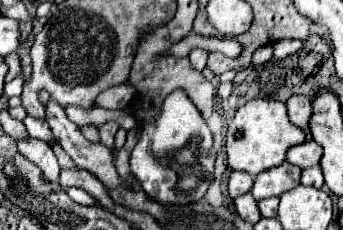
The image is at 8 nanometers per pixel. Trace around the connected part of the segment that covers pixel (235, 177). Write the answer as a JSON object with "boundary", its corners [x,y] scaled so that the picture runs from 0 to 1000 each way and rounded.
{"boundary":[[[673,748],[668,765],[668,852],[691,861],[703,843],[720,843],[738,809],[738,765],[720,748]]]}

